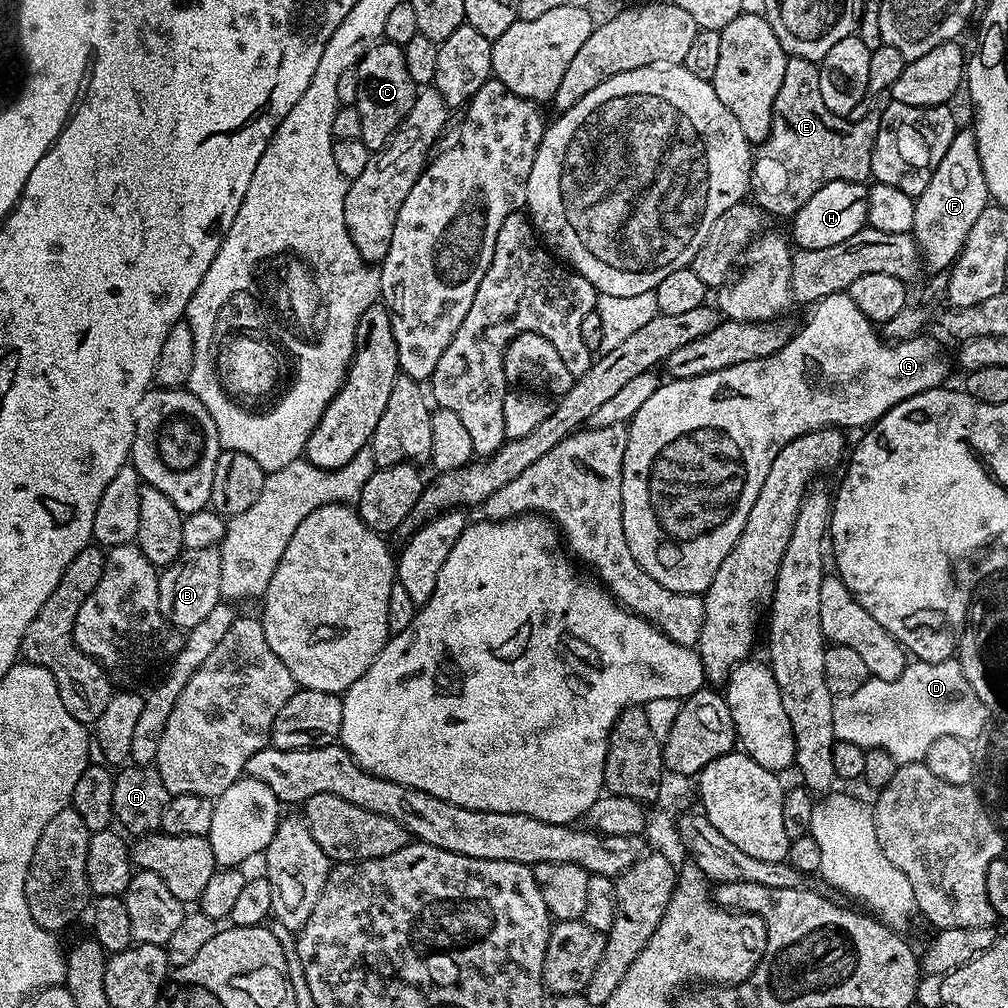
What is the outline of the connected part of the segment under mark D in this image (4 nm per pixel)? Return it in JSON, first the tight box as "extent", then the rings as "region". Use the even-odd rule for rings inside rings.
{"extent":[832,659,990,765],"region":[[[959,659],[943,660],[937,664],[916,660],[905,663],[904,671],[895,680],[869,678],[850,694],[839,697],[832,705],[832,725],[837,740],[845,740],[865,750],[884,752],[897,765],[914,764],[923,761],[930,746],[946,736],[975,741],[990,715],[989,709],[984,709],[984,704],[985,701],[969,687]]]}

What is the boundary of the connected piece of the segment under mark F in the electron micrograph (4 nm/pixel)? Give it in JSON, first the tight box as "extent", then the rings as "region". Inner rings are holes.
{"extent":[913,127,990,270],"region":[[[961,127],[954,134],[954,142],[946,149],[946,158],[938,162],[934,170],[934,178],[930,178],[930,186],[915,197],[913,229],[917,237],[926,236],[926,252],[931,262],[943,270],[951,269],[957,256],[964,248],[966,238],[970,234],[970,226],[978,222],[978,214],[989,207],[990,197],[986,178],[980,161],[979,142],[971,127]]]}

